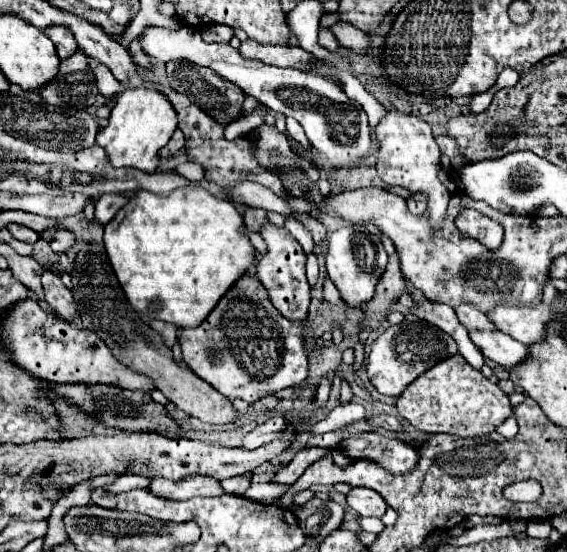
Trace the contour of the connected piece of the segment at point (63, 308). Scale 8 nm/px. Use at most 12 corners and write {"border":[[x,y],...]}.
{"border":[[52,272],[42,274],[44,300],[34,298],[44,310],[72,322],[76,316],[70,290]]}

